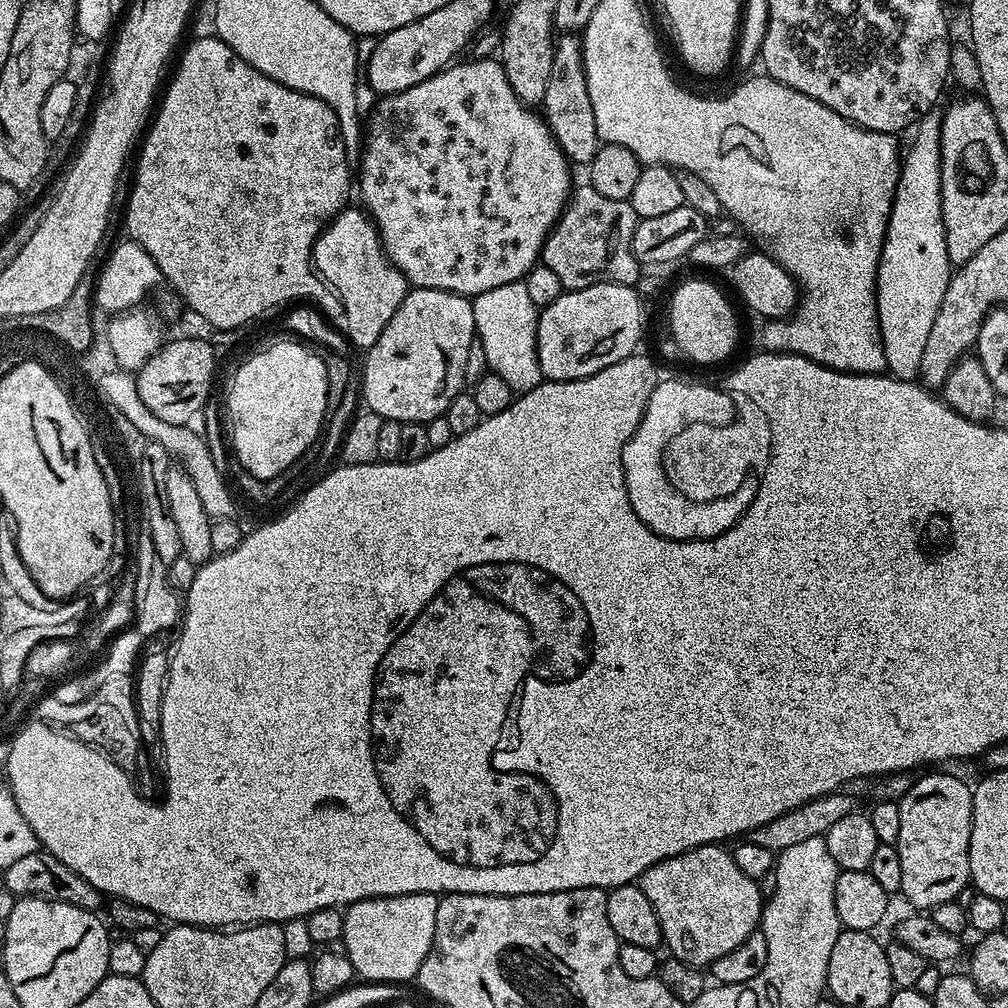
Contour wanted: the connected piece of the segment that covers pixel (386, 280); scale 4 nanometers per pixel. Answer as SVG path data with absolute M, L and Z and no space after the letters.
M345 207L321 232L312 248L312 263L324 283L342 302L343 327L348 328L349 338L361 350L367 350L374 346L374 342L378 342L382 330L386 330L386 322L394 318L394 310L402 306L410 285L386 254L380 231L372 217L367 211L352 207Z

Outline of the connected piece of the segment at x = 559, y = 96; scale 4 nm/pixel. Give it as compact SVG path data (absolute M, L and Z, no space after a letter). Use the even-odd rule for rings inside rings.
M564 34L555 41L553 65L542 103L542 115L547 120L548 129L558 142L564 157L573 165L591 164L602 141L598 126L594 122L594 106L590 106L590 90L586 90L584 45L579 35Z

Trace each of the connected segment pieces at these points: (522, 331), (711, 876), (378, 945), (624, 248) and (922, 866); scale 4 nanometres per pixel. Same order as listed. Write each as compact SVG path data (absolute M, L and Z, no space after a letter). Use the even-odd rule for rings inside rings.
M524 281L510 282L506 286L494 286L494 290L486 290L486 294L478 294L472 300L472 309L478 343L482 346L482 350L486 350L486 362L489 369L494 374L498 374L498 378L506 381L512 387L513 393L523 394L537 388L542 382L536 349L538 310L534 302L530 302L530 294L526 290Z
M703 844L650 866L640 875L638 886L650 898L654 914L658 914L663 947L672 951L671 959L686 962L691 968L707 969L718 958L730 954L730 950L742 946L762 924L766 896L760 893L761 885L746 878L731 851L720 844Z
M427 892L359 900L347 905L343 915L347 956L357 977L368 982L411 981L434 942L438 896L435 892Z
M591 183L573 187L572 195L564 206L564 212L552 227L552 232L546 238L544 249L540 251L540 260L558 277L565 290L575 290L594 286L600 281L615 281L617 284L636 285L642 275L642 265L632 253L632 239L638 217L631 200L605 198L592 188Z
M932 770L929 776L913 779L910 790L898 801L900 825L895 825L898 834L895 844L898 858L902 858L902 886L900 892L916 910L931 910L942 902L955 900L959 891L970 884L970 830L972 829L972 788L964 785L956 776L944 770Z

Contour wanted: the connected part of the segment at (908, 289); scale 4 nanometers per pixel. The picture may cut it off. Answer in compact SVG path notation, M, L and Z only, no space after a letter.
M936 114L923 116L911 133L912 145L902 156L900 181L876 271L876 305L886 369L898 380L919 377L922 350L926 350L926 338L930 338L954 271L946 254L940 201L940 119Z

